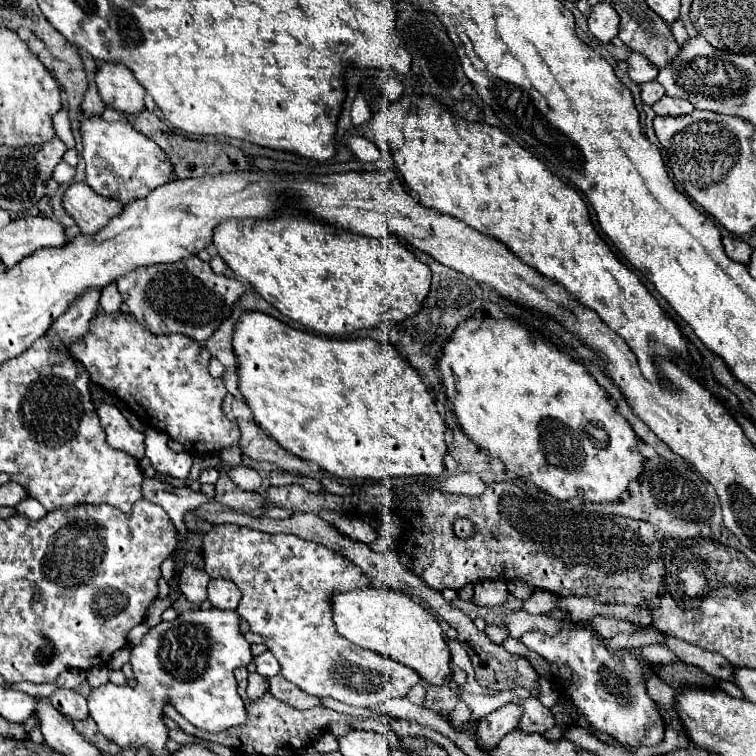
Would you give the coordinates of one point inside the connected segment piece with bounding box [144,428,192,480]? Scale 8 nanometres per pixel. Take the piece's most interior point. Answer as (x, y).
(174, 464)

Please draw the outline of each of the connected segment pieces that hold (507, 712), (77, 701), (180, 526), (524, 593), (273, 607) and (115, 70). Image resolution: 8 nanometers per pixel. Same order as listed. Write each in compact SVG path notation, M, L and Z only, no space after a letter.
M504 704L502 708L484 716L478 722L480 738L488 738L488 742L498 742L504 734L518 728L520 716L522 716L522 710L518 704Z
M56 688L50 696L50 704L64 716L70 716L72 720L84 720L88 716L86 698L68 688Z
M154 478L144 480L144 498L156 506L162 506L182 536L186 536L189 531L185 523L182 522L184 512L210 502L210 498L206 498L202 492L194 492L188 486L172 488Z
M508 582L508 592L510 592L514 598L522 600L522 602L532 596L532 588L526 586L524 582Z
M214 524L212 530L204 534L202 556L206 572L214 572L210 574L210 578L226 578L240 588L242 598L236 612L250 624L252 632L268 638L268 650L280 660L282 676L306 694L332 696L352 706L376 706L392 698L404 698L412 686L424 682L416 670L384 658L382 654L376 654L372 650L358 648L336 634L328 596L332 592L348 592L352 588L370 586L372 580L364 576L358 566L348 562L348 558L336 554L334 550L328 550L326 546L320 546L316 542L296 538L292 534L264 534L246 526Z
M104 62L96 68L94 82L106 106L122 114L136 114L144 110L146 90L124 64Z

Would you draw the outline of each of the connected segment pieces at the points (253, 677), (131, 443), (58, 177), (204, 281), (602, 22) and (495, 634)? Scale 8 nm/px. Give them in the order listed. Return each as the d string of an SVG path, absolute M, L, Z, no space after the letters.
M258 672L248 674L248 696L251 700L258 699L268 690L268 680Z
M100 402L96 406L98 418L102 428L106 430L108 444L114 448L120 448L122 452L128 452L130 456L142 460L144 458L144 434L136 432L128 420L124 418L122 410L118 406Z
M60 162L56 168L54 168L54 180L58 182L58 184L64 184L64 182L70 182L72 178L74 178L74 166L70 166L68 162Z
M198 256L186 258L184 262L174 262L172 266L148 266L144 270L134 270L132 274L128 274L128 278L120 278L116 286L118 292L122 294L128 314L136 322L140 322L156 335L184 334L200 345L204 345L212 336L212 332L220 326L220 322L230 314L230 308L236 302L236 298L240 298L246 290L242 282L214 274L208 262L202 262Z
M598 2L596 6L592 6L592 14L588 16L588 30L598 40L612 42L612 38L618 36L618 30L620 30L620 20L616 10L604 2Z
M488 626L488 628L486 628L486 634L488 634L496 644L502 644L504 640L510 638L510 632L508 632L506 628L502 628L502 626Z

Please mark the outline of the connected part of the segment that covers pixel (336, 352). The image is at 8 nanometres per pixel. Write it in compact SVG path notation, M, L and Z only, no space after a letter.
M242 312L236 326L234 326L234 340L232 348L236 354L236 374L238 374L238 390L244 396L246 404L252 410L252 416L264 432L276 440L284 450L290 450L294 456L310 460L318 464L322 470L330 472L332 476L338 478L398 478L398 476L440 476L444 472L444 462L442 456L446 452L446 442L444 442L444 432L446 432L446 422L436 410L434 398L426 384L420 380L418 372L400 356L400 352L394 346L380 344L372 338L360 338L360 340L336 340L336 338L326 338L326 336L316 336L308 334L296 328L290 328L288 324L278 322L276 318L264 314L264 312Z

